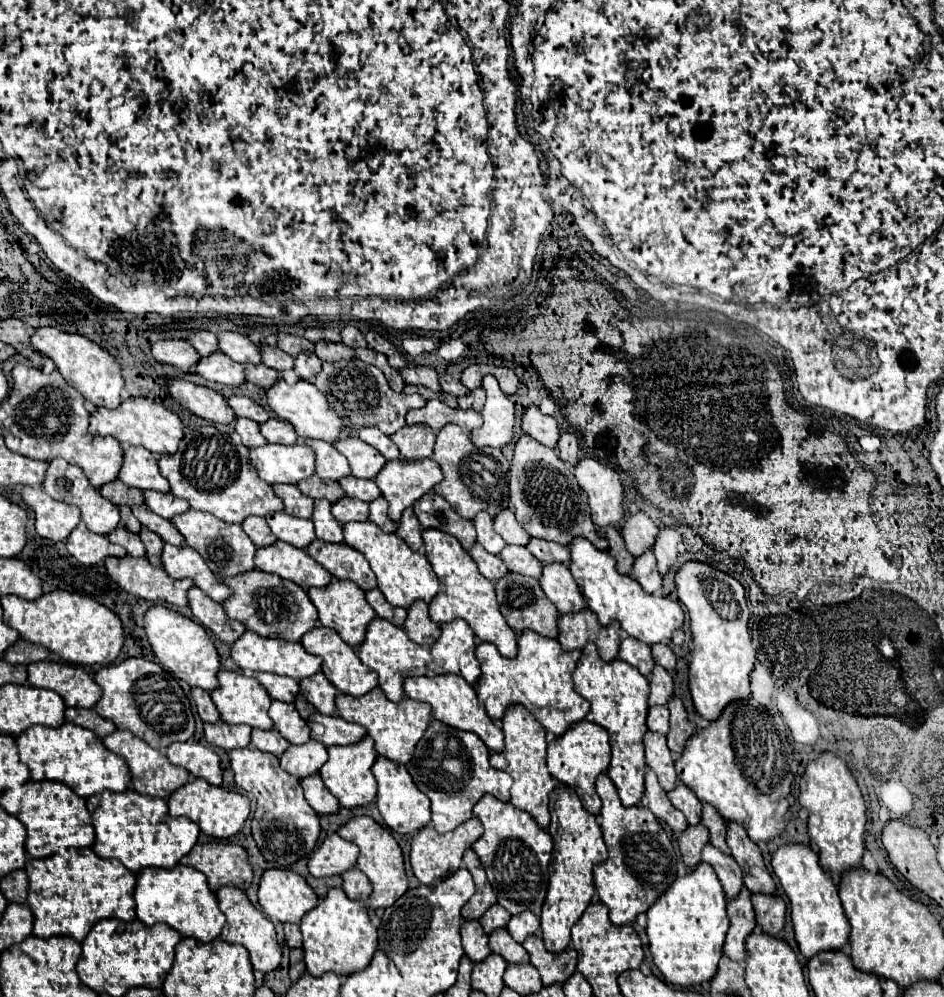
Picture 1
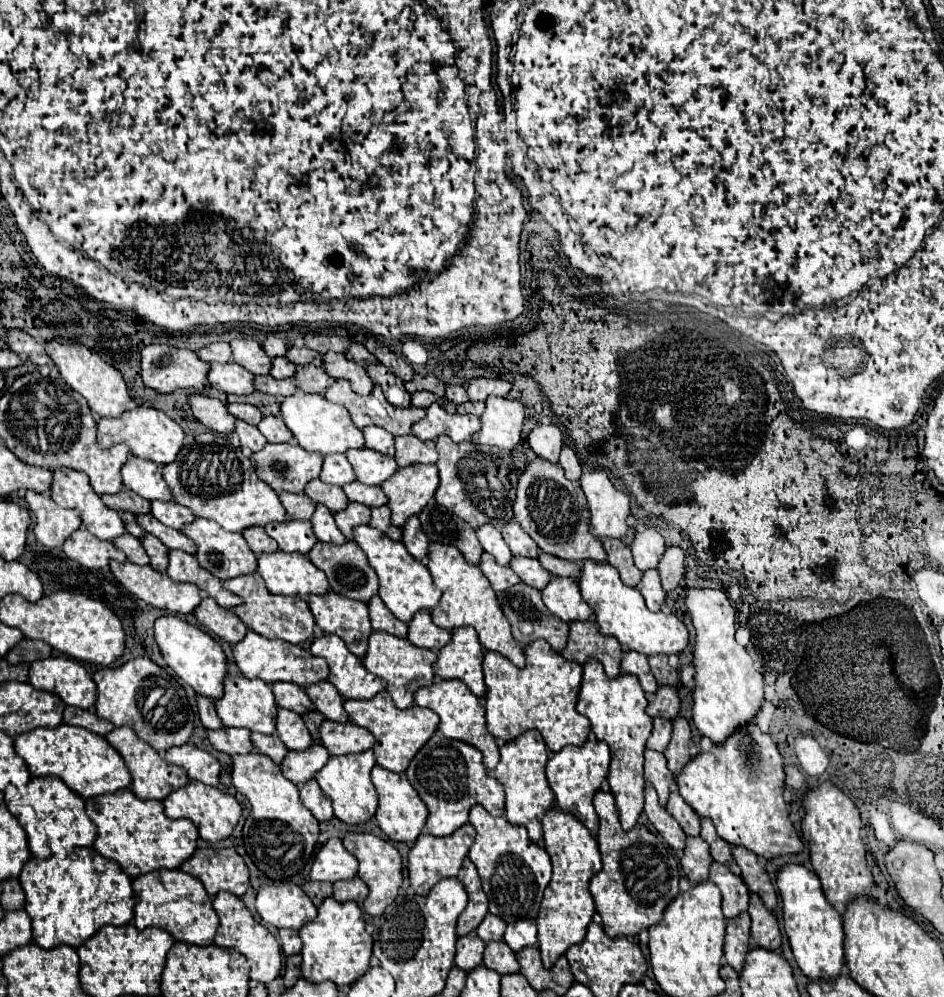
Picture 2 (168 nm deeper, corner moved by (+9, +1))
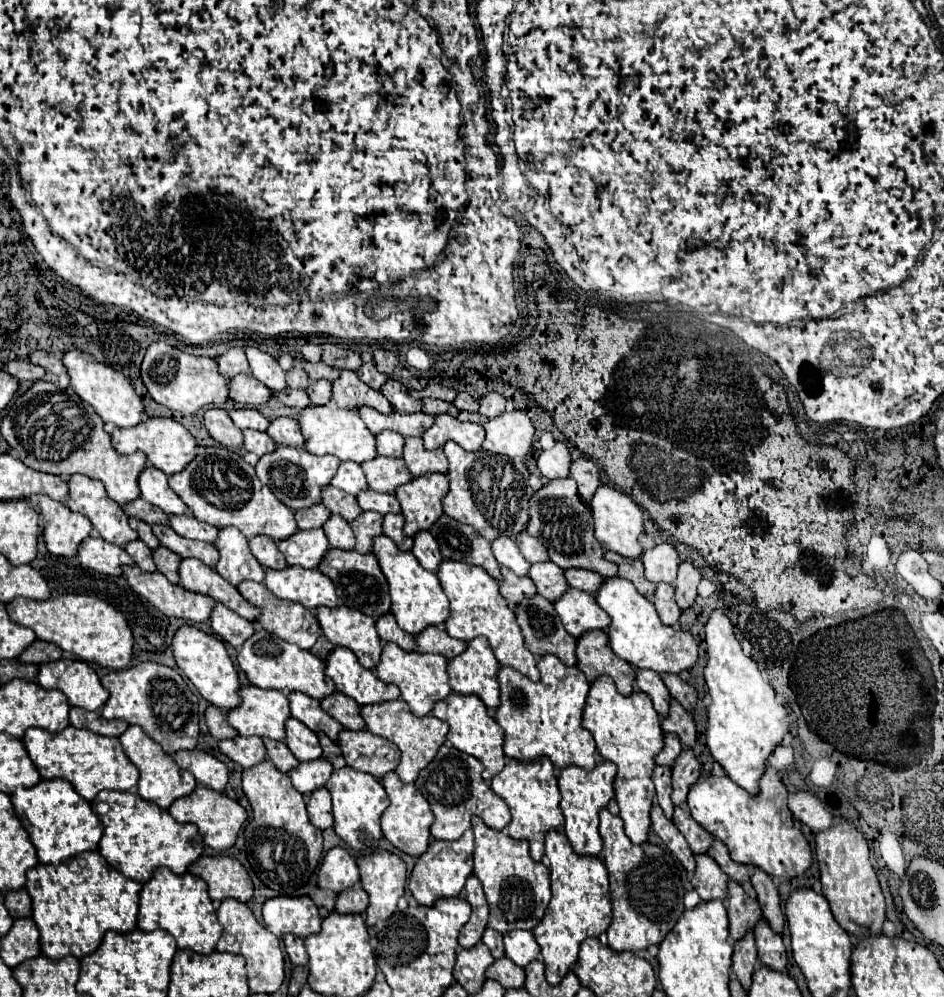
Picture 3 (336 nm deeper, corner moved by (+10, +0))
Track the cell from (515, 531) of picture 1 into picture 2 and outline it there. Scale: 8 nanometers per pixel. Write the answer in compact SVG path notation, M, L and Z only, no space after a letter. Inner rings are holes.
M510 521L502 527L502 537L514 555L524 555L524 557L538 555L538 545L530 539L530 535L516 521Z

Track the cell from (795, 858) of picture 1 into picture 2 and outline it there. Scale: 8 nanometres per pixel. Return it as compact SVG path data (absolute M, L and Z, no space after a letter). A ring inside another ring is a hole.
M788 863L782 869L778 869L776 885L784 903L784 931L788 935L798 967L812 981L836 977L842 971L842 963L844 963L842 917L828 903L820 887L820 879L804 865Z

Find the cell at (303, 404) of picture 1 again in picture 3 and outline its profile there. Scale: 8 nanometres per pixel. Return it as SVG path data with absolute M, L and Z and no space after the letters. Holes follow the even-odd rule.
M311 406L305 412L301 412L297 422L301 424L307 452L313 452L317 456L333 454L333 456L339 456L341 460L351 460L357 464L377 458L375 434L371 434L371 430L365 426L361 416L353 410L331 408L331 406Z

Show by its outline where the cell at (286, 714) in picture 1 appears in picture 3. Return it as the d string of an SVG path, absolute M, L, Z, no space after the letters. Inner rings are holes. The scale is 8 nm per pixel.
M295 718L287 720L285 744L295 754L295 758L301 760L301 762L317 760L317 758L321 758L321 752L323 752L321 746L319 746L319 738L303 722L299 722Z

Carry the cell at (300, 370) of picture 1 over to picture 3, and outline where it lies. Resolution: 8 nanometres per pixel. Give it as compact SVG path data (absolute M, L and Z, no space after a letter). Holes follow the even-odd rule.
M329 380L311 382L311 386L307 388L307 394L315 406L325 406L331 400L331 382Z

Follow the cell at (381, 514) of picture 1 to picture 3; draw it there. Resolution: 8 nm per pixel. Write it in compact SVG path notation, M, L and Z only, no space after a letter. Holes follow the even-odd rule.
M389 514L385 516L385 522L383 522L383 534L389 536L401 550L409 552L409 536L403 534L403 524L405 524L405 518L401 514Z

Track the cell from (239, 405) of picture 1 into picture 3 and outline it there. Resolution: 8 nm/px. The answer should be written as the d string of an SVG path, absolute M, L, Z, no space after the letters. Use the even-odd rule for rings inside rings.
M233 408L229 412L231 420L235 422L237 428L241 430L247 430L247 428L253 428L253 430L261 430L265 432L267 426L269 426L269 420L265 416L261 416L261 412L253 410L253 408Z

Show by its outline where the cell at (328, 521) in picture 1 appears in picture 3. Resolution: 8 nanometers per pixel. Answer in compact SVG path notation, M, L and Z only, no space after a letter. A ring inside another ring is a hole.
M333 514L329 518L329 524L325 524L323 530L329 536L329 542L333 548L341 548L341 550L353 550L355 548L355 534L353 534L349 522L343 520L341 516Z

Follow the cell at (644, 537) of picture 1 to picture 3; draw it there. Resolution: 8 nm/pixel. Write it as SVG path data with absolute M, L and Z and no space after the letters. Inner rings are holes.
M657 544L655 548L647 550L641 560L645 566L647 580L651 580L655 584L657 582L667 582L667 584L675 582L681 558L671 544Z

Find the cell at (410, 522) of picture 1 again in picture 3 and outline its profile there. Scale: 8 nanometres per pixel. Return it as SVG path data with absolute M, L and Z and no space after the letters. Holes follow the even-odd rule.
M419 532L415 536L415 546L413 546L413 554L419 560L419 564L431 572L437 572L439 564L441 564L441 552L439 546L435 542L435 538L429 532Z

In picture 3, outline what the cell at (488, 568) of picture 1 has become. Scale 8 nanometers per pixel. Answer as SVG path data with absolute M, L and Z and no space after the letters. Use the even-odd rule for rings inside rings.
M501 568L503 572L503 582L499 584L499 590L503 594L503 598L515 606L515 604L521 604L523 598L531 598L537 594L537 588L533 586L533 580L527 578L527 576L517 576L515 572L511 572L509 568Z

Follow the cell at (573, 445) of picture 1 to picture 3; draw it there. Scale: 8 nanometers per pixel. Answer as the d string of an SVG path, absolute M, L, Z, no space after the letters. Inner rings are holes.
M577 458L571 464L571 478L579 486L579 496L585 504L591 504L591 498L595 490L601 486L601 472L599 466L593 460L587 458Z

